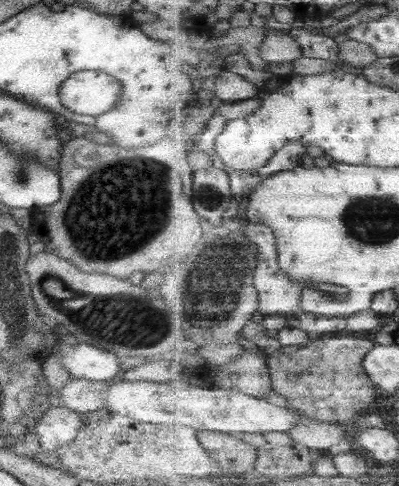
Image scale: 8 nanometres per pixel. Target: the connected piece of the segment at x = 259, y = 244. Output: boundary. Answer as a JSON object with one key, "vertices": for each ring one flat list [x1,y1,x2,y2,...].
{"vertices":[[248,223,245,227,246,235,256,244,257,267,255,268,254,284,259,292,259,312,262,315,280,315,286,317,289,326,299,328,308,334,309,340,316,339,319,336,325,336,328,332,338,332,346,328,345,317,322,317,320,315,312,315,302,308,302,293,304,289,310,286,306,282,298,282,295,278,290,278,288,274,282,270,279,262,277,238,273,228,267,224]]}

